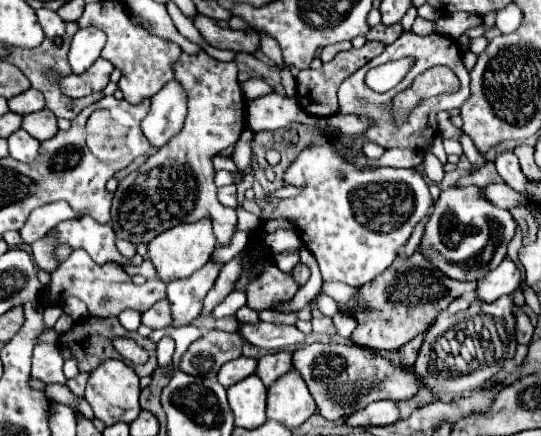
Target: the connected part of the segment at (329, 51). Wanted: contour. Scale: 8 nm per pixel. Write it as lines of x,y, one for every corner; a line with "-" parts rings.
341,42
341,44
331,44
331,46
325,46
325,48
321,50
319,58
321,58
321,62
329,62
329,60
333,60
333,56
335,56
337,52
341,52
341,50
347,50
349,46
351,46
349,42

